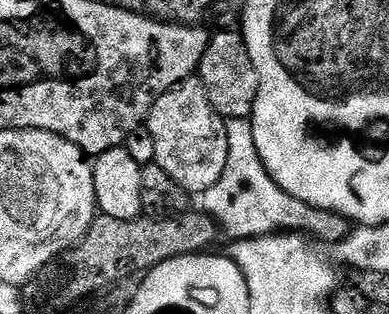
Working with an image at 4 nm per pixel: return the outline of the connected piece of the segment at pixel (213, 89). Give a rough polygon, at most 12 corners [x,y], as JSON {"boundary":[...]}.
{"boundary":[[242,31],[212,35],[197,79],[224,120],[250,117],[257,66]]}

